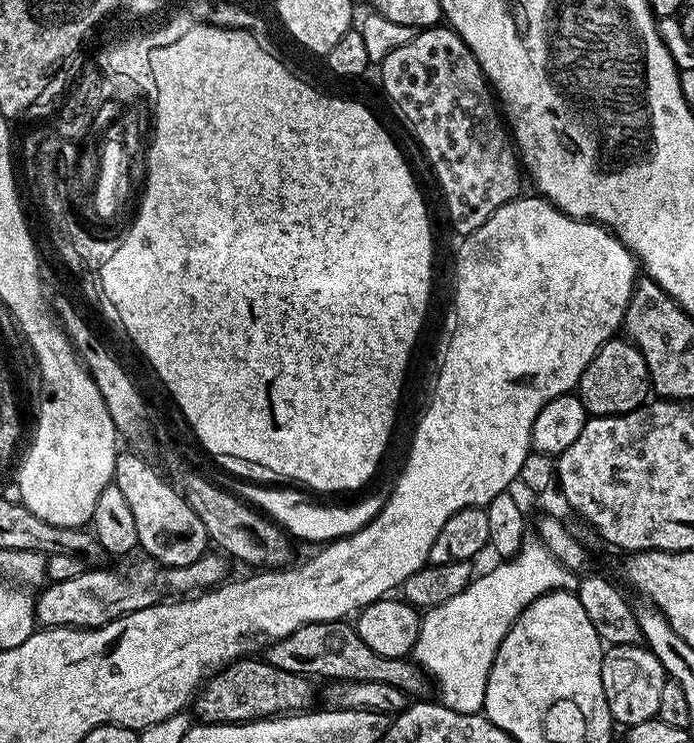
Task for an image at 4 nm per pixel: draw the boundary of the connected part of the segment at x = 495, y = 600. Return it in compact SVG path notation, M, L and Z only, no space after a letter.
M528 538L515 556L502 562L498 570L476 576L462 594L454 594L450 602L427 609L411 655L428 673L435 687L436 684L440 687L439 703L455 712L479 713L486 698L490 666L512 623L530 602L547 592L575 592L577 583L578 576L573 569L567 568L539 538Z

